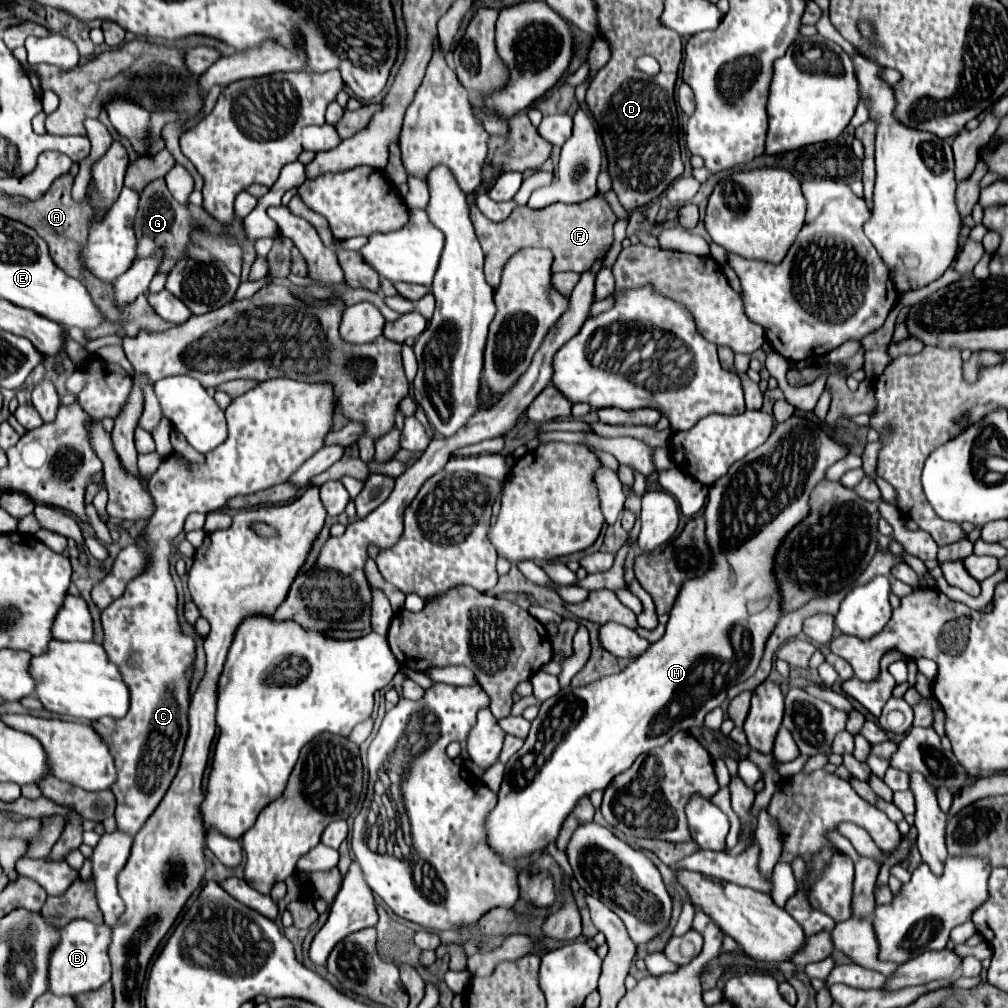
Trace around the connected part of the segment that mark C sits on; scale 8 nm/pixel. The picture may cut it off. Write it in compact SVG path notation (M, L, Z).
M271 378L259 382L247 394L235 398L227 410L227 440L225 444L217 446L213 452L205 456L205 464L181 464L177 456L169 456L163 460L159 470L147 482L147 490L155 502L155 514L151 516L149 524L137 538L137 544L149 552L149 560L145 570L129 580L123 596L113 600L101 612L101 626L103 626L103 648L109 656L109 662L117 664L123 682L129 688L129 712L123 718L105 716L95 720L91 726L109 746L109 752L115 760L117 780L111 784L111 792L117 798L117 828L129 834L137 834L141 824L151 816L157 808L161 798L165 796L171 780L177 774L179 760L183 754L183 746L189 732L189 700L191 700L191 682L185 676L187 668L195 660L195 642L193 638L181 632L179 616L177 616L177 590L169 574L169 554L171 542L183 530L183 522L187 514L201 512L209 514L227 504L229 498L237 494L253 494L275 484L287 482L297 468L309 460L317 450L325 446L325 436L333 430L333 414L335 414L335 386L331 382L297 382L291 378Z

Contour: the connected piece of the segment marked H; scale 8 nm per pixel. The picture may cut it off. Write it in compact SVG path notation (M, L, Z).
M793 414L785 422L775 424L771 436L759 448L737 460L733 468L709 488L705 504L705 538L713 560L701 578L683 584L669 612L665 636L653 642L619 674L605 676L579 688L565 686L559 694L547 698L539 706L539 716L531 722L525 746L509 758L499 802L487 818L489 846L495 852L501 852L505 862L517 862L521 856L545 848L549 840L559 836L563 820L581 796L591 794L593 790L605 790L639 754L659 748L673 734L703 726L705 714L721 706L731 684L745 682L755 674L765 644L781 616L781 592L773 572L777 548L793 526L809 516L811 490L825 480L827 468L845 458L845 454L849 454L849 448L831 438L819 422Z

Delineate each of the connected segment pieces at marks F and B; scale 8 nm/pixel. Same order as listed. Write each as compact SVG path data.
M597 196L579 204L565 204L561 208L519 208L519 216L509 216L499 224L485 218L473 204L471 220L485 252L485 280L489 286L497 286L501 280L501 268L507 264L509 256L525 246L553 250L553 272L587 272L597 260L601 260L609 252L613 244L613 224L617 222L617 216L609 208L609 204L601 196Z
M71 920L65 928L61 928L61 942L51 954L49 990L57 996L77 996L101 988L111 978L111 964L107 956L109 944L111 944L109 926L105 924L97 926L89 920Z

